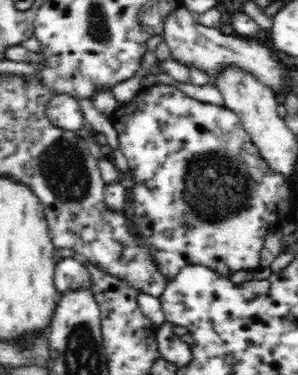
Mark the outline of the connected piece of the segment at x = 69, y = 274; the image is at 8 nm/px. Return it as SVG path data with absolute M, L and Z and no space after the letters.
M65 257L56 263L54 284L61 294L75 287L91 287L93 285L90 273L78 257Z

